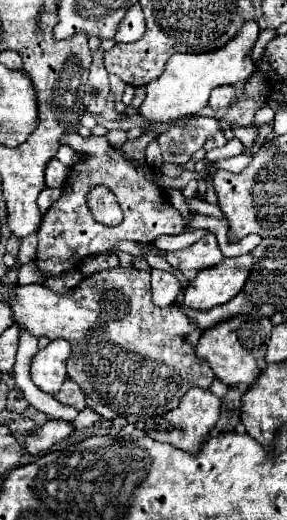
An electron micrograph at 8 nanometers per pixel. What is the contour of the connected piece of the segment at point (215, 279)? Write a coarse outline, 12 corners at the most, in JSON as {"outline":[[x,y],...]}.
{"outline":[[250,253],[202,269],[184,289],[184,305],[208,311],[240,293]]}

